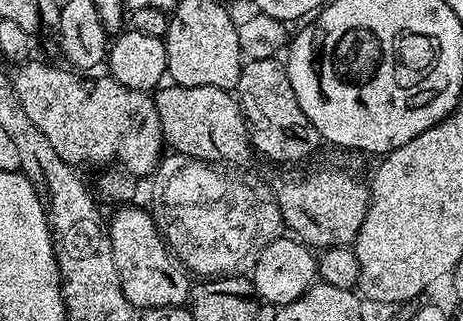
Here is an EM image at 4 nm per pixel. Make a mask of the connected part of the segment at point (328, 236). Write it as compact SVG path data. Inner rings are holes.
M324 167L286 180L280 188L275 188L274 194L285 228L309 248L327 249L355 244L362 221L366 221L370 187L365 180L363 183L344 171Z

